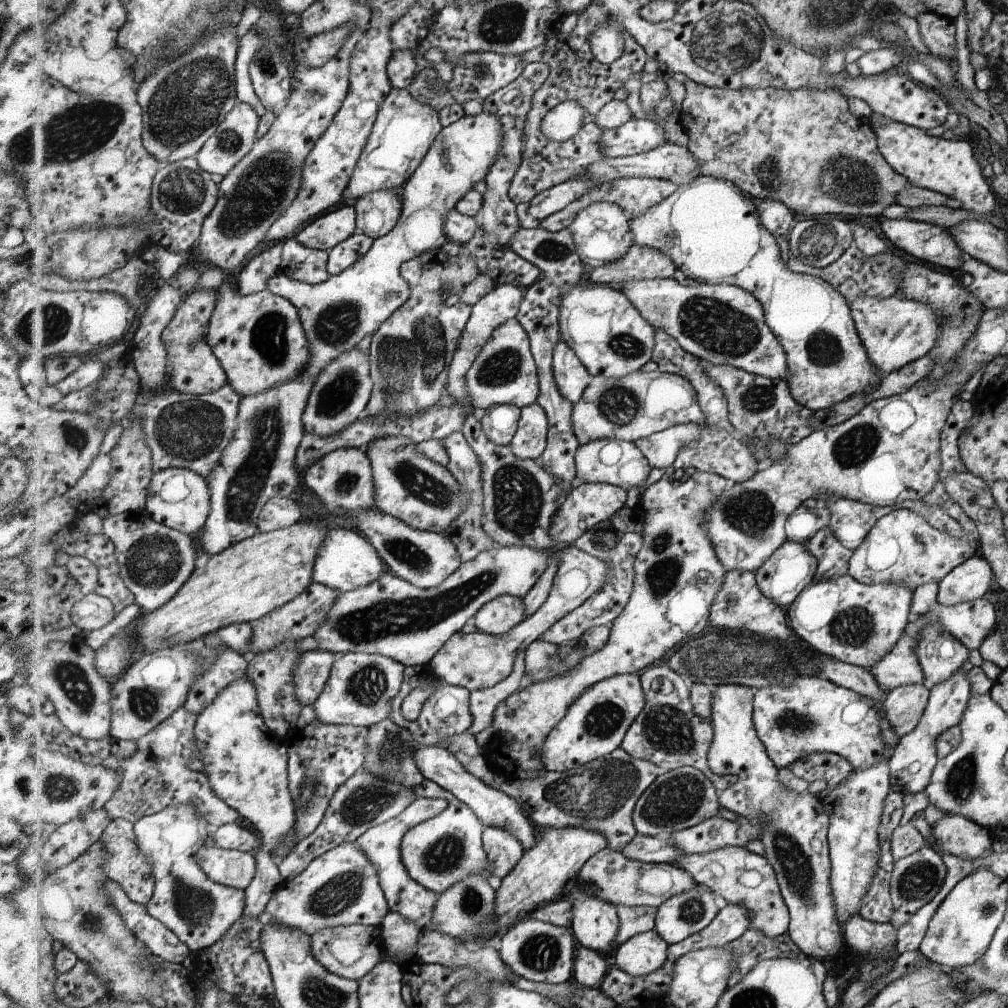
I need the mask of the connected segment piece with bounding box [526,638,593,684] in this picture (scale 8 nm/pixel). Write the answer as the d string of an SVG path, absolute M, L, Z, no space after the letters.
M537 639L526 650L526 674L530 684L545 682L565 674L569 670L575 668L581 660L585 660L587 656L593 654L586 646L581 644L579 648L573 650L573 654L569 654L569 658L561 660L559 658L561 645L547 642L547 640Z

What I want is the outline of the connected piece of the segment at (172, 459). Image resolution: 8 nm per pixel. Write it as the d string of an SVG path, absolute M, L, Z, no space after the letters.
M229 383L223 388L204 396L181 394L173 388L159 389L151 398L140 393L140 400L127 418L119 422L119 426L129 426L135 410L141 410L139 416L145 420L143 430L147 432L147 442L152 447L153 470L162 468L189 468L199 472L208 479L209 474L221 464L225 449L232 444L237 432L237 418L243 397Z

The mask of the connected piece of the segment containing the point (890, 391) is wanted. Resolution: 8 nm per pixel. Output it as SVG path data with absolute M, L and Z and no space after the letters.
M923 355L905 366L901 366L900 369L884 375L880 385L877 386L877 398L882 399L905 392L917 381L924 379L927 370L931 370L931 368L933 368L933 358Z

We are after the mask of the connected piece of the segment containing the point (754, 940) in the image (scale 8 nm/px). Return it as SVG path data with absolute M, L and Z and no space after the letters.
M749 929L749 932L730 943L736 958L736 970L729 978L729 986L737 986L743 977L741 973L751 972L761 960L789 958L798 948L788 934L777 938L767 938L763 932Z

